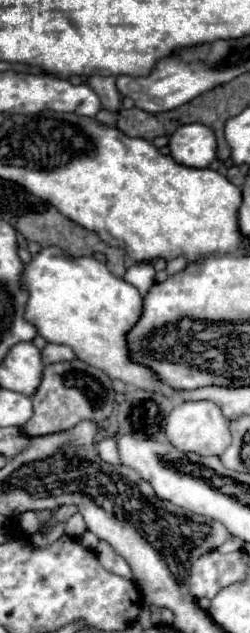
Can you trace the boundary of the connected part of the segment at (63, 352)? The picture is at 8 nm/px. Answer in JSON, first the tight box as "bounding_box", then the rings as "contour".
{"bounding_box":[43,344,75,364],"contour":[[[47,344],[43,348],[43,362],[53,364],[53,362],[65,362],[65,360],[75,360],[75,352],[69,346],[61,344]]]}

